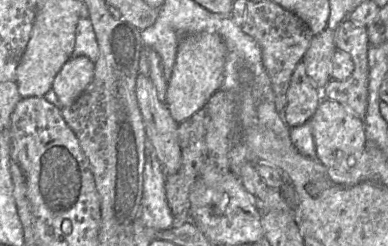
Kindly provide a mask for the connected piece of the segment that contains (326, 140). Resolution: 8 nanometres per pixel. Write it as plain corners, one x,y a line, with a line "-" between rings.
322,98
310,119
317,159
326,167
346,173
354,167
365,149
366,132
363,119
347,110
341,103

